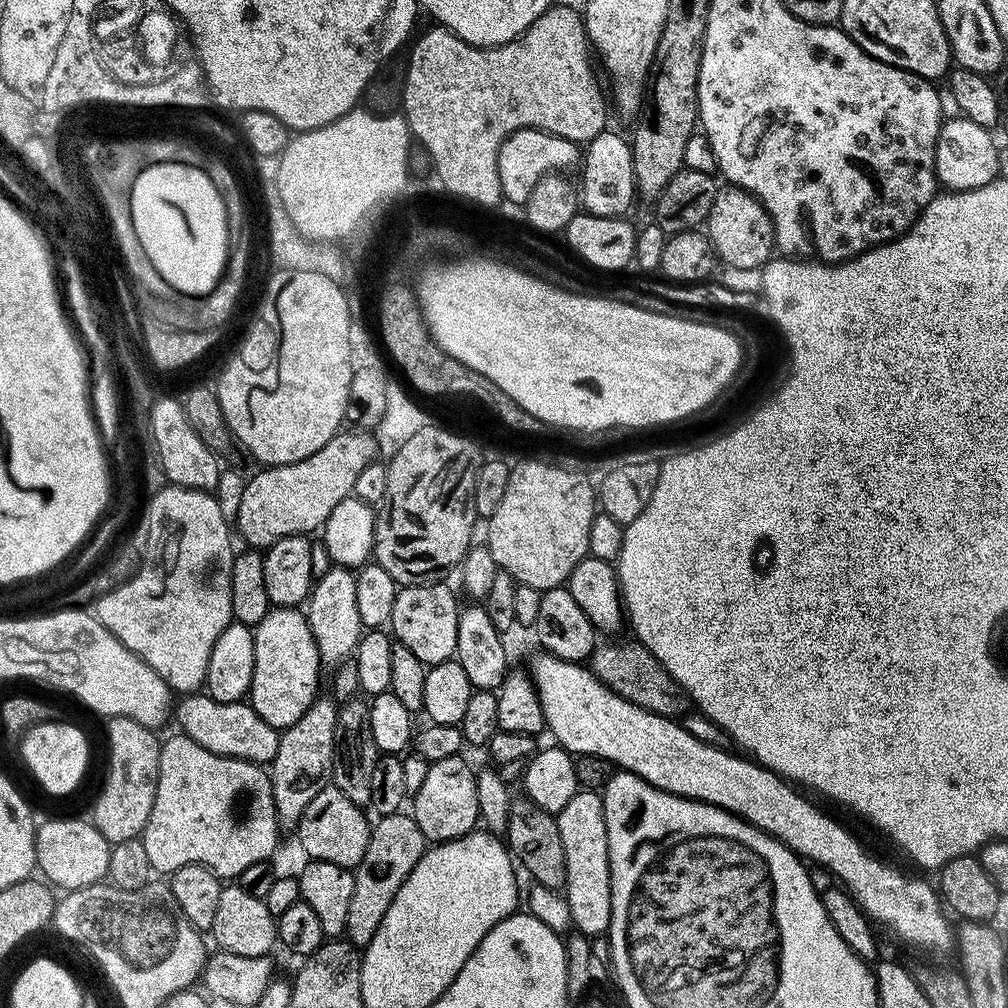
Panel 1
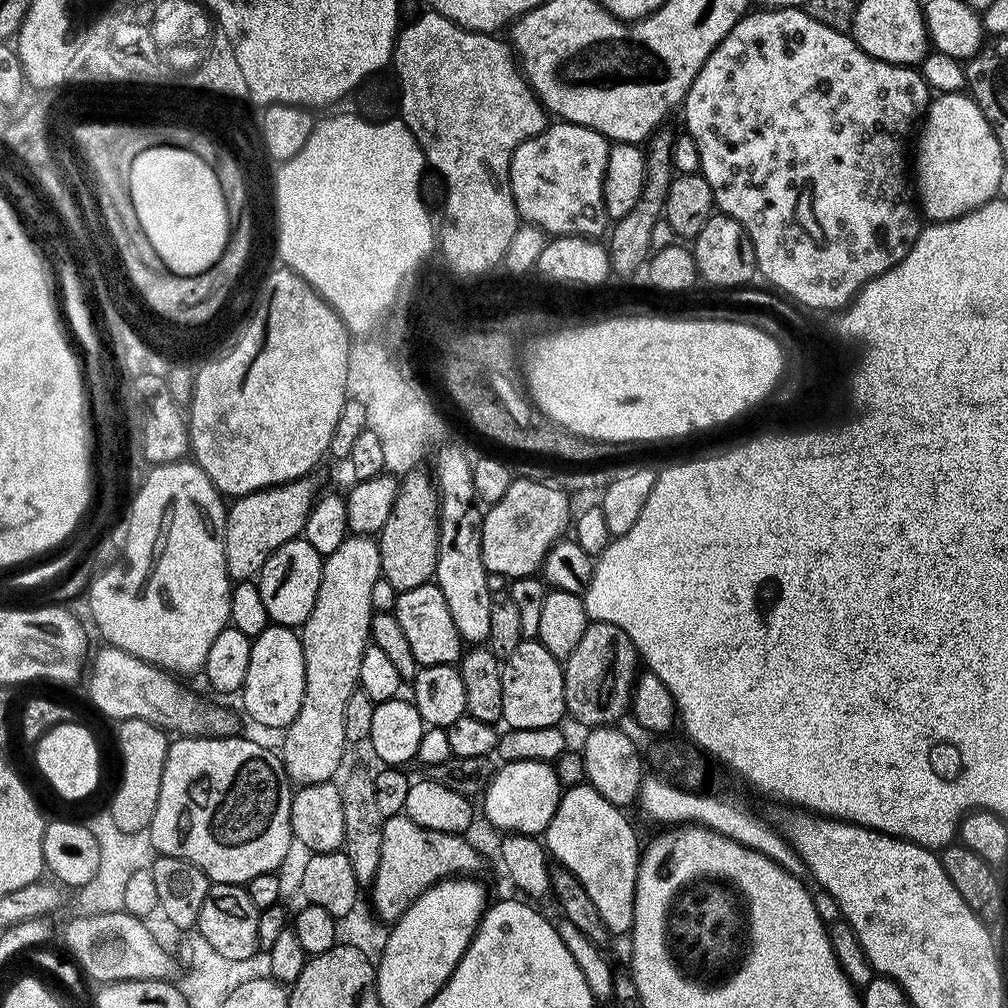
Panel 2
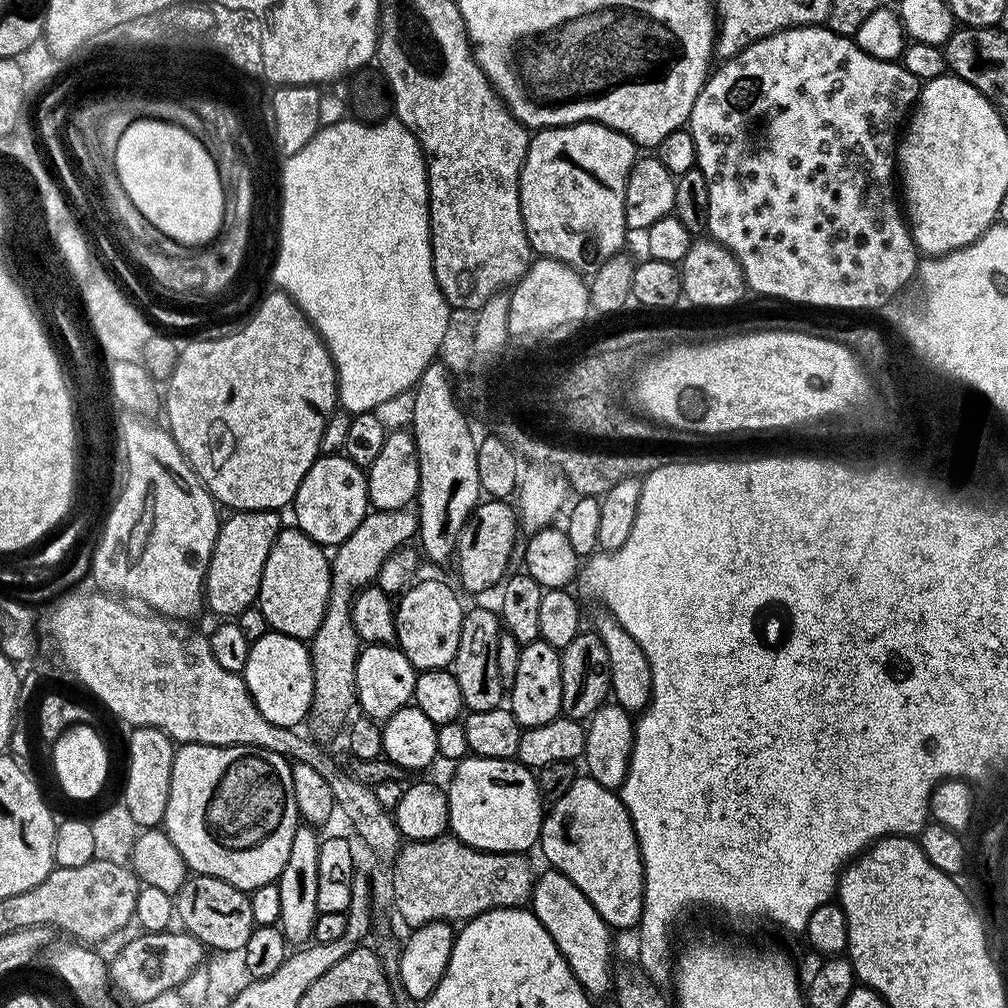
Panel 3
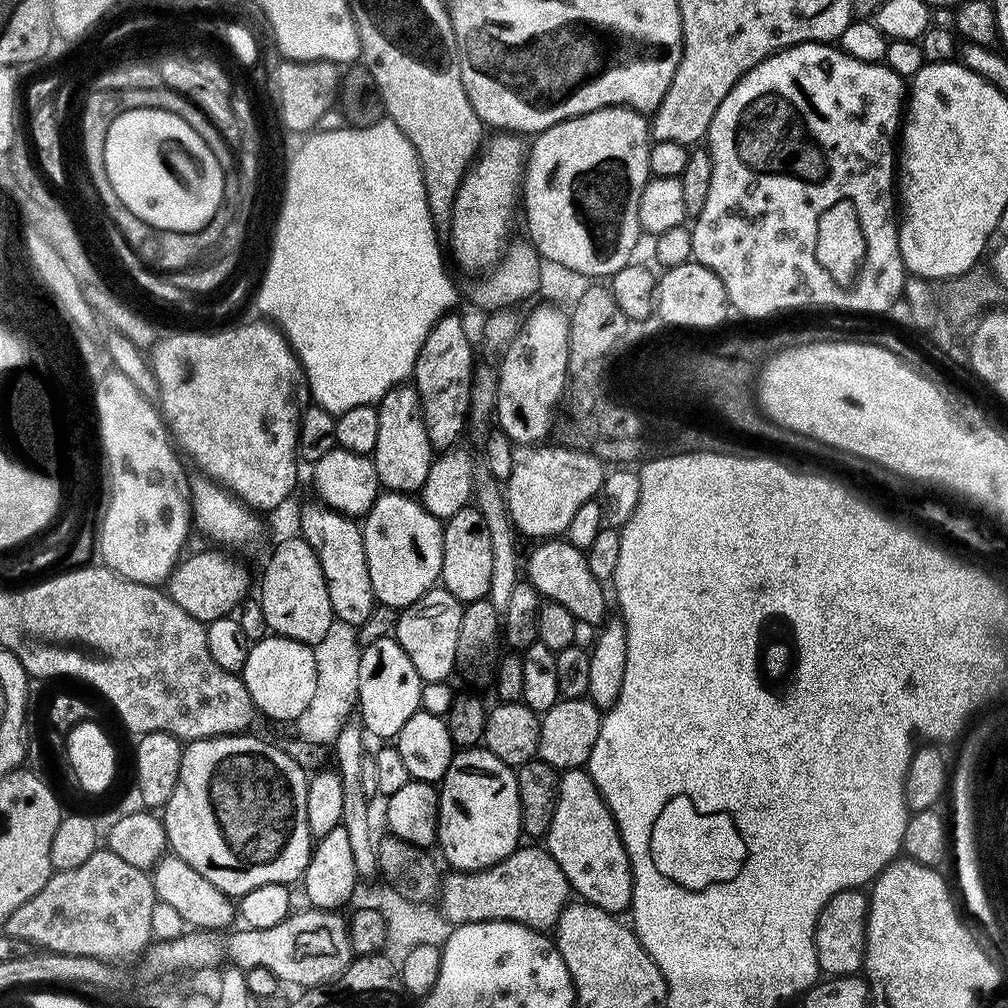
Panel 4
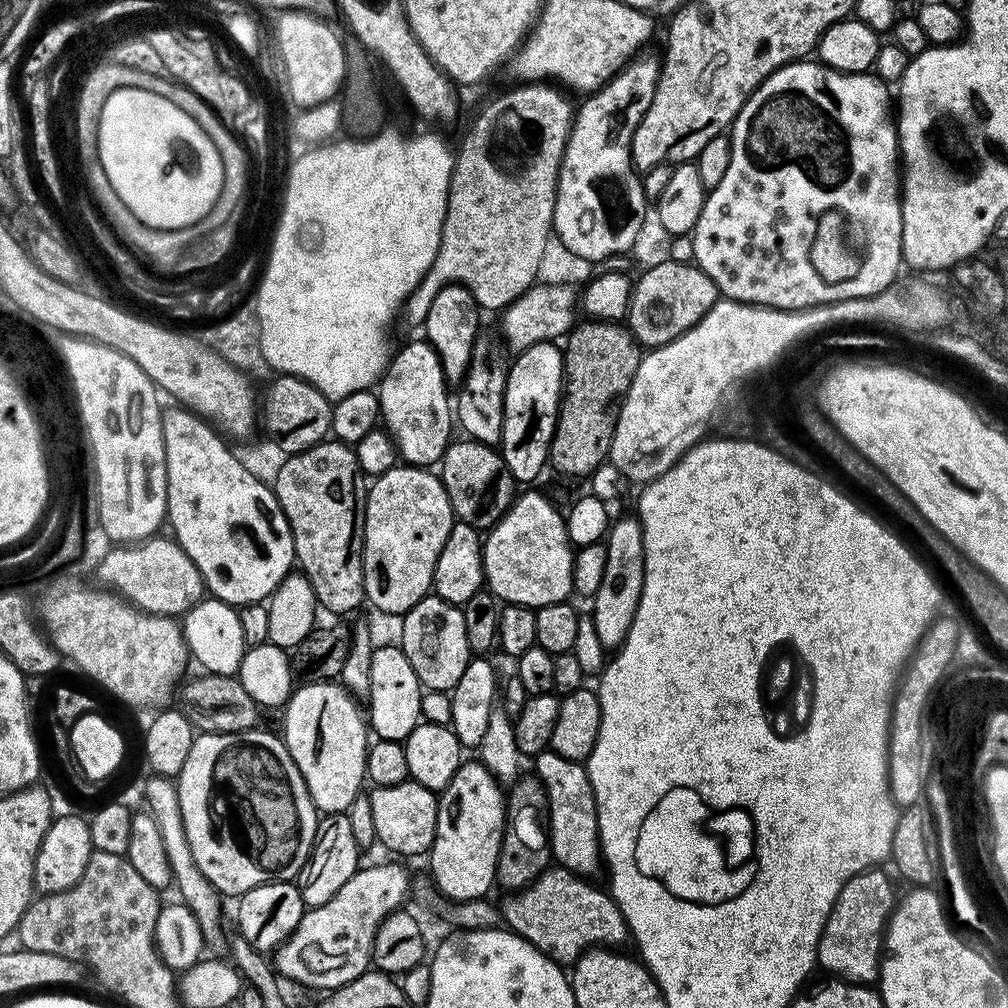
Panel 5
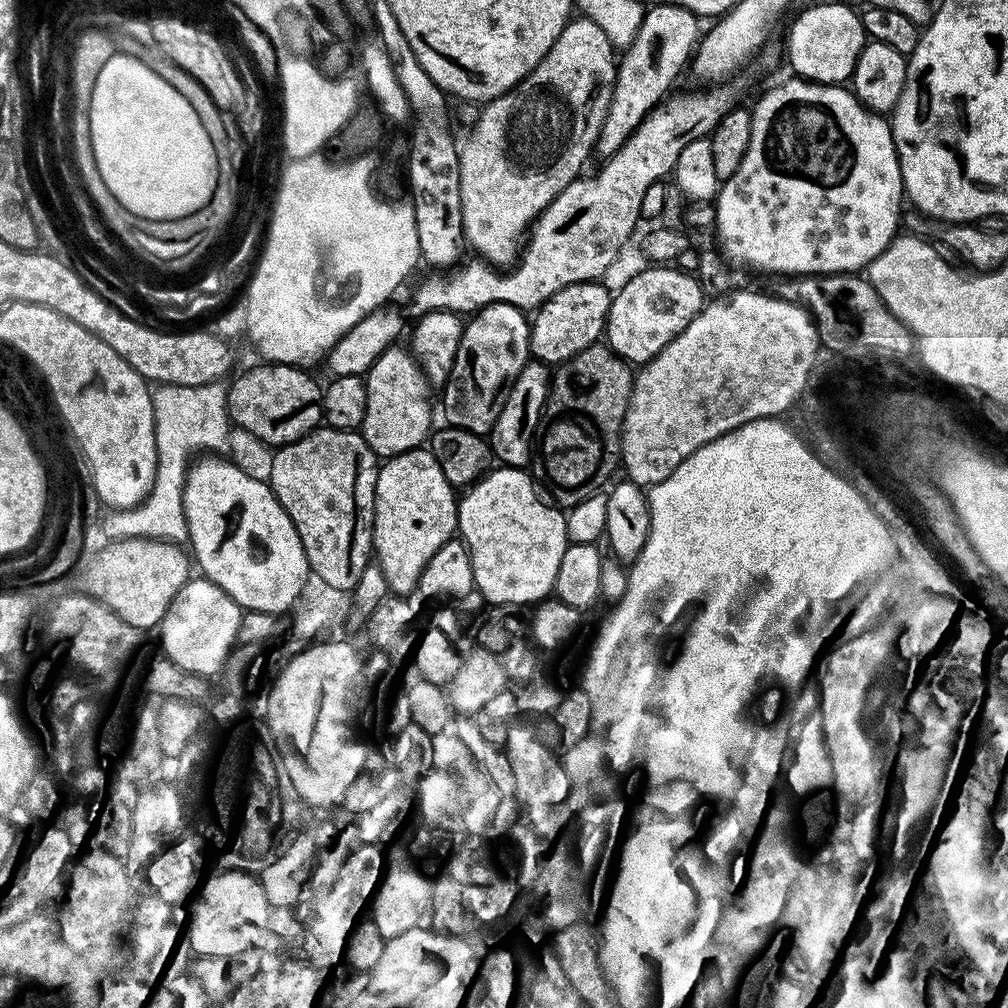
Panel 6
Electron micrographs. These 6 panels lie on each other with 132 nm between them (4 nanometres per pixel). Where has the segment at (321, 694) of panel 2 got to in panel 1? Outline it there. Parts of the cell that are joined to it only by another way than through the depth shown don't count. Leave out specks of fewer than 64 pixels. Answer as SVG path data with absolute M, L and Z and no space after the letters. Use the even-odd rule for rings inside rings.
M333 566L311 586L306 604L308 625L318 646L321 665L339 666L355 653L365 626L358 614L356 577L349 569ZM317 698L306 714L279 733L277 753L270 763L274 806L281 829L292 830L300 823L302 814L314 794L329 787L335 754L335 722L338 705L331 698Z

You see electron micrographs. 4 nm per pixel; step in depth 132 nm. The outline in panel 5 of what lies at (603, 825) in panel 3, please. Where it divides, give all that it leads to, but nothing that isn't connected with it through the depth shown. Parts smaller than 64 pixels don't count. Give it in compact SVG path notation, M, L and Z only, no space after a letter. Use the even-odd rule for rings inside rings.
M551 750L539 752L534 757L535 775L546 786L548 811L550 813L550 847L552 860L561 868L568 868L577 876L591 877L591 872L601 871L602 853L596 799L588 769L581 761L562 758L562 754Z

